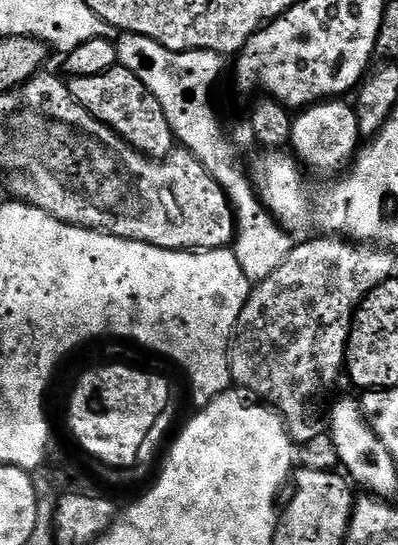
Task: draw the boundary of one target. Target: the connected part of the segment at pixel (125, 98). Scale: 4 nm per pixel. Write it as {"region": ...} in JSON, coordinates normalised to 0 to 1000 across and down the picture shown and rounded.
{"region":[[[289,121],[226,141],[188,139],[173,149],[171,160],[186,185],[211,194],[211,202],[221,202],[231,217],[241,217],[254,228],[269,228],[312,262],[357,284],[417,290],[427,277],[440,277],[440,251],[415,220],[402,187],[327,128]]]}

